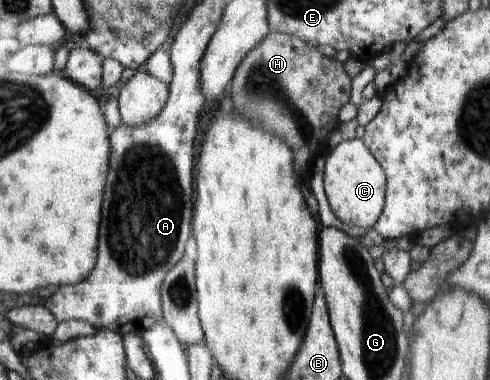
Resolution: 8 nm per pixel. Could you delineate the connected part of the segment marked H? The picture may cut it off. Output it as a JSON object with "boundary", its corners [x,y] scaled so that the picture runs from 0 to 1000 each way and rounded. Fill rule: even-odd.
{"boundary":[[[551,76],[484,174],[471,213],[471,250],[484,292],[545,308],[529,313],[533,329],[590,376],[602,461],[631,479],[643,416],[665,397],[667,363],[692,326],[692,295],[712,282],[716,216],[696,163],[657,145],[643,121],[600,92]]]}

